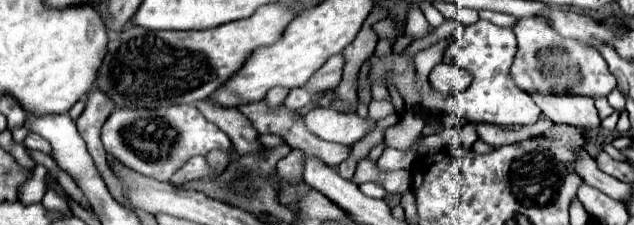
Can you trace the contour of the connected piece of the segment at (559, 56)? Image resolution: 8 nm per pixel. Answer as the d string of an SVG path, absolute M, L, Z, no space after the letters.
M518 18L512 32L518 40L516 58L512 62L512 80L520 90L528 94L540 90L540 94L580 94L598 98L608 96L610 90L616 88L616 78L610 74L608 64L598 50L580 46L580 42L572 42L570 38L560 38L548 22L540 22L540 18Z

